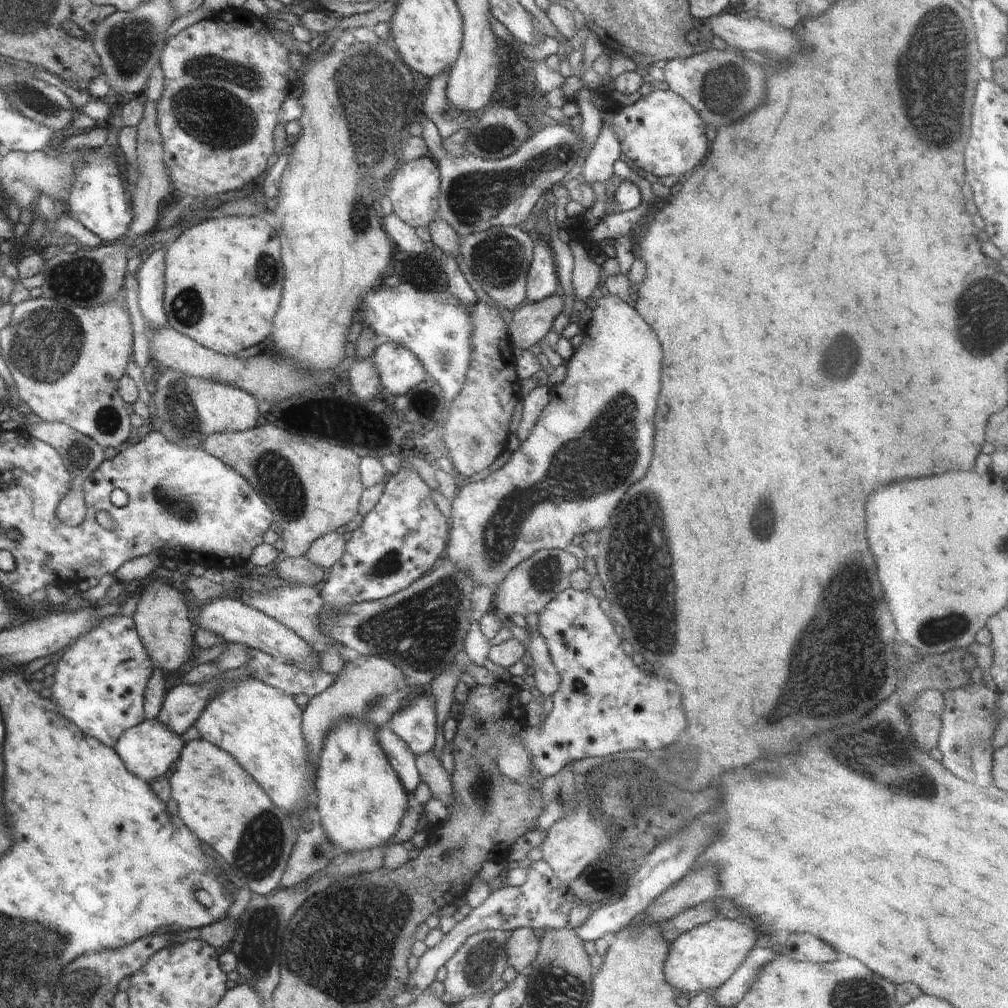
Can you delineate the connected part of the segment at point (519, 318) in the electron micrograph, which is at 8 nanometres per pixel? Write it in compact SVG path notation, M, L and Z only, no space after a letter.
M556 292L539 301L524 302L517 308L510 323L506 324L513 349L527 349L541 341L550 332L562 306L563 294Z

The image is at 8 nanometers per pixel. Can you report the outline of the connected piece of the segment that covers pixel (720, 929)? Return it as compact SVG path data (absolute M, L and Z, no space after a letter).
M714 917L684 932L672 941L664 963L666 982L676 988L680 994L693 995L705 990L714 992L726 982L743 958L755 946L758 930L744 919Z

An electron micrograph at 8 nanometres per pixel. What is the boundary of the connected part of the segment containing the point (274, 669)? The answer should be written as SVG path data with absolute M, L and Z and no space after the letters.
M256 649L249 650L249 657L243 668L268 686L279 688L293 697L304 694L310 699L324 692L339 675L325 673L322 670L305 671L284 662L278 662L274 656Z

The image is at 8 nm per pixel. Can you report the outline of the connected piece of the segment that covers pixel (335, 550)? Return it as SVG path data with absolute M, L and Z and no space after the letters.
M328 533L318 537L306 551L305 557L327 571L334 566L345 551L345 541L339 533Z

